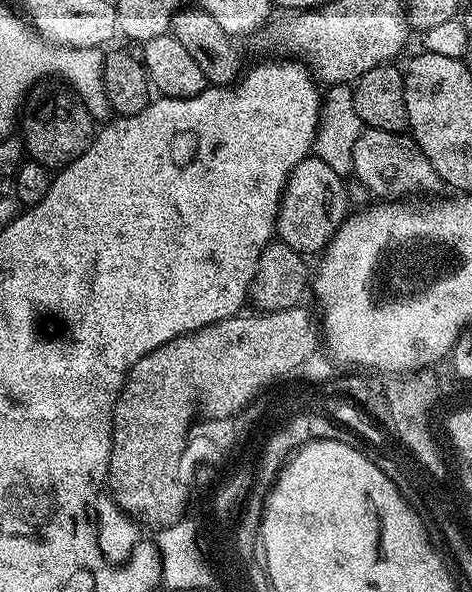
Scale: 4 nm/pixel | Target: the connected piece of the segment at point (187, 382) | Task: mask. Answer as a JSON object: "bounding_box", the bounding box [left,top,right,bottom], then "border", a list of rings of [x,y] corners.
{"bounding_box":[107,310,313,528],"border":[[[293,310],[269,316],[265,320],[225,322],[187,340],[177,337],[143,356],[132,366],[125,379],[125,387],[121,390],[113,413],[113,443],[107,479],[108,489],[113,489],[113,500],[126,514],[136,515],[142,523],[145,521],[156,528],[169,526],[177,519],[179,505],[191,498],[185,490],[181,490],[181,486],[177,486],[177,454],[181,454],[181,434],[191,434],[197,413],[203,410],[210,416],[214,410],[233,410],[233,406],[241,406],[241,402],[245,402],[245,398],[249,398],[249,394],[253,394],[261,382],[269,382],[273,376],[279,376],[295,366],[309,354],[311,346],[313,330],[309,318],[303,310]]]}

